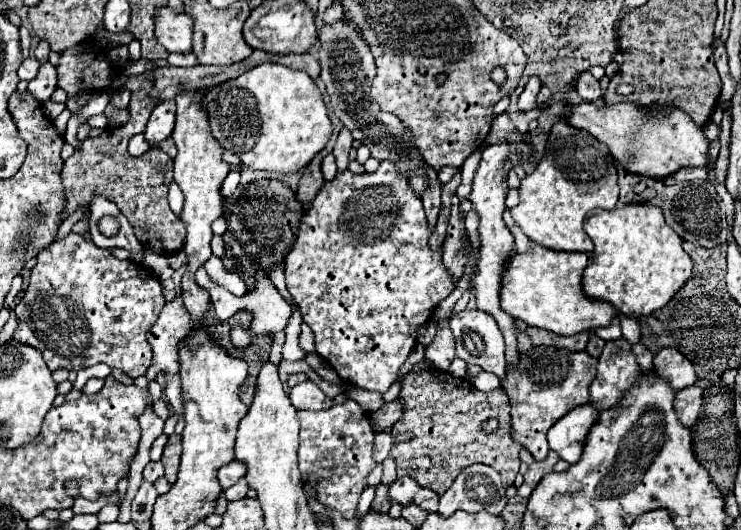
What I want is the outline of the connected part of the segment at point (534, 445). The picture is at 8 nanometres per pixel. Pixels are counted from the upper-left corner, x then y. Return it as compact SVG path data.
M533 347L527 355L521 355L515 369L507 369L503 387L511 405L513 437L531 451L535 461L543 461L547 457L547 429L571 409L589 403L589 387L595 379L597 363L599 359L585 351L573 353L567 349Z

